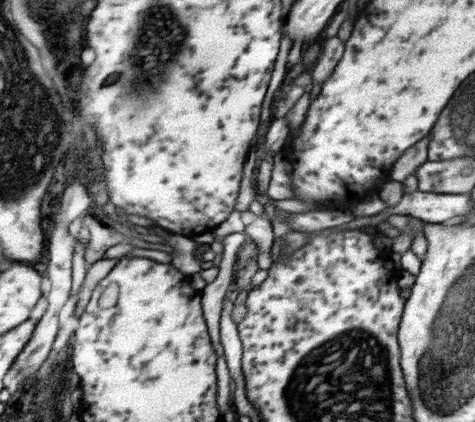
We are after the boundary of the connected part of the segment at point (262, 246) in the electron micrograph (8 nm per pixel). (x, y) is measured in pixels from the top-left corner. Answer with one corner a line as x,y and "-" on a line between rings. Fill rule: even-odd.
264,209
260,215
256,215
254,221
245,226
243,233
248,236
252,242
257,244
258,255
256,255
256,263
258,270
268,269
272,263
272,259
270,259
270,247
275,238
268,215
266,215

